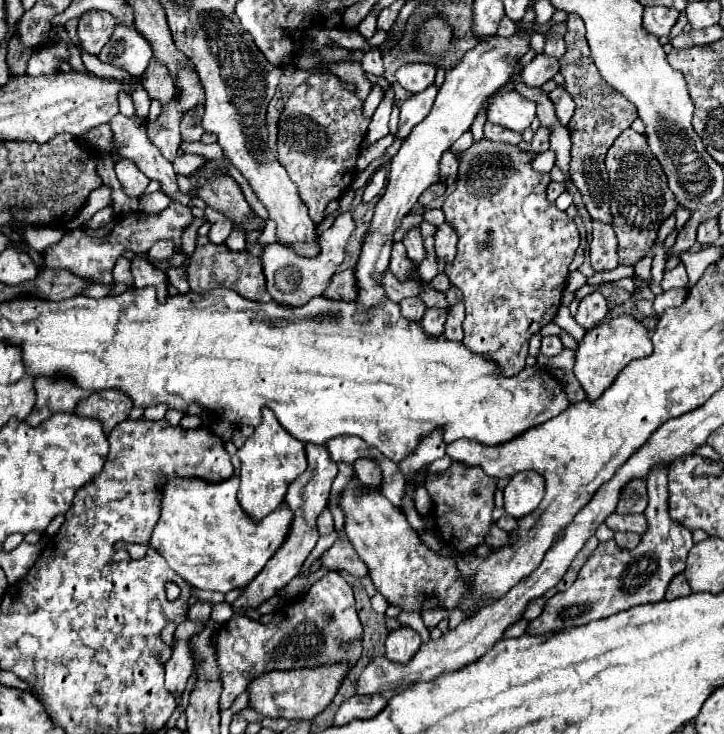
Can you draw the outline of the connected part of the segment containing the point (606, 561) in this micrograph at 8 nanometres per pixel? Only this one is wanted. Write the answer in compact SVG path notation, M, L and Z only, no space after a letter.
M657 467L657 471L649 471L645 477L649 491L649 505L645 509L645 517L649 527L635 549L613 547L613 539L599 543L591 553L587 563L581 567L575 583L565 591L553 595L543 613L529 621L529 635L545 635L551 631L563 631L579 625L587 625L589 621L603 619L625 611L635 605L661 601L665 597L665 589L673 575L685 569L685 559L689 549L693 547L691 531L675 523L667 513L667 467Z

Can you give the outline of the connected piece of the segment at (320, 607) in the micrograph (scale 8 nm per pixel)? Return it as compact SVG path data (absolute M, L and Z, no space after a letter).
M339 571L325 573L307 593L297 595L285 607L275 611L273 619L263 625L245 615L233 615L219 631L215 645L215 661L219 665L221 697L219 707L229 709L251 679L269 671L289 671L301 667L325 667L347 663L349 669L361 659L363 627L355 611L353 589Z

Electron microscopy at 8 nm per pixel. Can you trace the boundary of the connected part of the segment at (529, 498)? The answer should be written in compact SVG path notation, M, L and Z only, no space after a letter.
M521 471L505 487L505 513L521 519L535 511L545 497L545 479L535 471Z

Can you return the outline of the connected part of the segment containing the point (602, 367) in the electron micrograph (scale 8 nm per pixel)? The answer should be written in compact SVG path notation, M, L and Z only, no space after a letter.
M631 315L615 317L611 321L603 321L597 327L589 329L585 337L579 341L575 367L573 367L573 373L583 387L587 401L599 399L625 365L629 365L635 359L647 357L651 351L653 351L653 343L649 331Z

